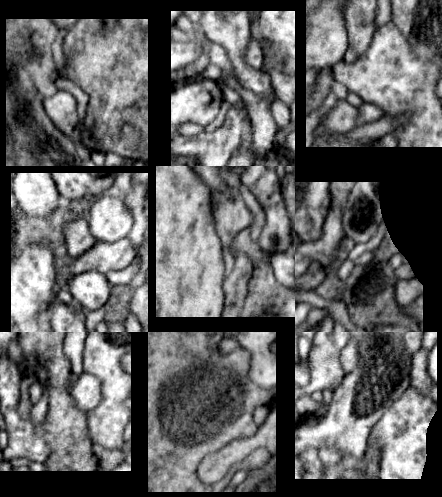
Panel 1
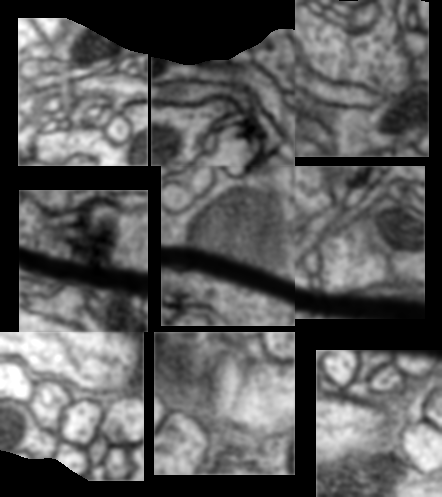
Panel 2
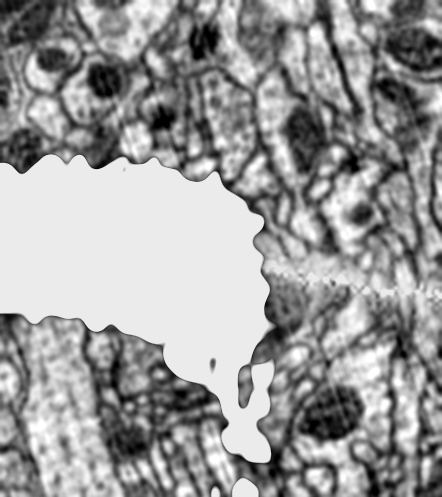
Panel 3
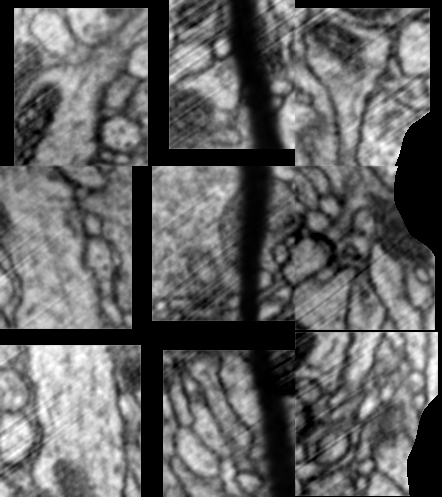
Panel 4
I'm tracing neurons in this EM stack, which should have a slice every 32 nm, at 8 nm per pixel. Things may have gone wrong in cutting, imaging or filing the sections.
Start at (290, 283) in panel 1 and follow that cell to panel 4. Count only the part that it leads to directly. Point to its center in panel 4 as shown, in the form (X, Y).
(199, 460)

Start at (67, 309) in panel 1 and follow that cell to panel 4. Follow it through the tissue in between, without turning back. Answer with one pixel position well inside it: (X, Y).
(80, 168)

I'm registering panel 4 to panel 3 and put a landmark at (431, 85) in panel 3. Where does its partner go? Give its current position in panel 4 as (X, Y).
(372, 32)

